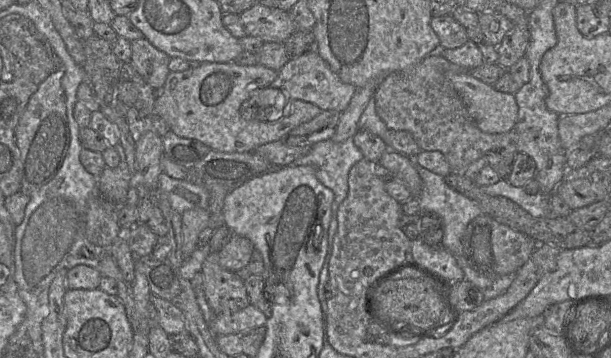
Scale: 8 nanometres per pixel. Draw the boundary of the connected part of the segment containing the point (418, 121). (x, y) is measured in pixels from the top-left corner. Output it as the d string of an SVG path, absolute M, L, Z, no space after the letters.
M428 55L426 56L421 62L417 63L416 65L413 65L411 67L408 67L407 69L404 69L404 70L401 70L401 71L396 71L396 72L393 72L391 74L389 74L386 78L384 78L378 85L376 91L375 91L375 94L374 94L374 98L375 98L375 106L376 106L376 112L377 114L379 115L379 117L385 122L386 126L388 127L388 129L392 129L392 130L401 130L401 131L408 131L412 134L412 136L414 137L416 143L418 144L418 146L420 147L421 151L440 151L445 157L446 159L448 160L449 164L450 164L450 167L451 167L451 170L452 172L464 172L464 170L472 163L474 162L475 160L481 158L482 156L484 156L488 151L490 150L497 150L497 149L508 149L508 150L511 150L513 152L517 152L517 149L516 149L516 143L518 142L518 135L517 133L512 129L508 132L505 132L505 133L486 133L486 132L483 132L481 131L476 122L474 121L474 119L470 116L465 104L463 103L461 97L459 96L459 94L457 93L457 91L454 89L453 85L451 84L451 82L447 79L446 77L446 72L447 71L450 71L450 72L464 72L465 70L470 70L470 69L465 69L459 65L456 65L454 63L451 63L450 61L448 61L446 58L444 58L443 56L432 56L432 55Z

